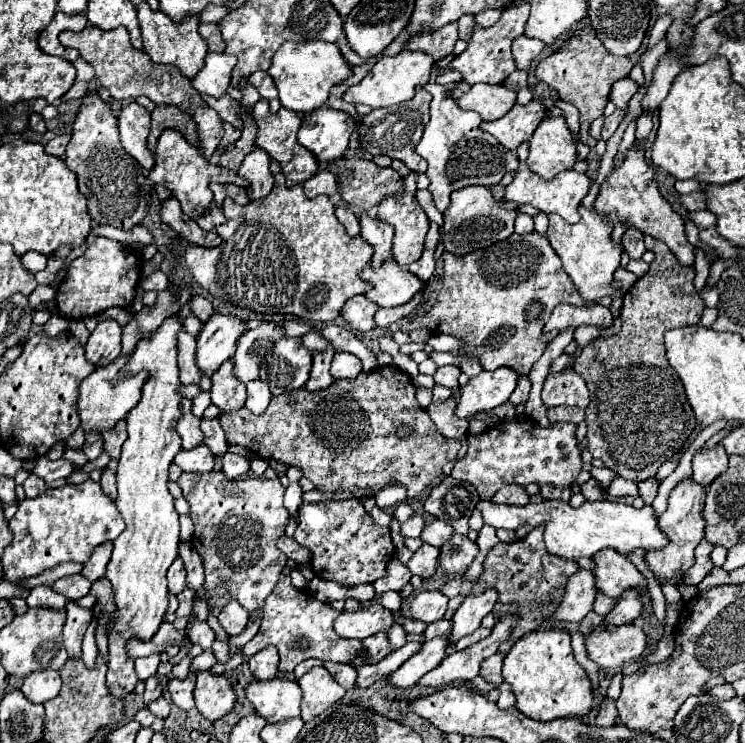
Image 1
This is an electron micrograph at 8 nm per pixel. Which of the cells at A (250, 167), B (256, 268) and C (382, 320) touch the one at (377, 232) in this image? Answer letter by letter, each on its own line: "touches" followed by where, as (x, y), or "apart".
A: apart
B: touches (370, 245)
C: apart

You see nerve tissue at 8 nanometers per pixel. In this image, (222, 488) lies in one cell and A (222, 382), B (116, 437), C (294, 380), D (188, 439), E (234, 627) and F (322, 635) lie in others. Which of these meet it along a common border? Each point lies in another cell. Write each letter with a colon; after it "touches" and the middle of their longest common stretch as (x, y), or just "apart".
A: apart
B: apart
C: apart
D: apart
E: touches (238, 603)
F: touches (271, 591)

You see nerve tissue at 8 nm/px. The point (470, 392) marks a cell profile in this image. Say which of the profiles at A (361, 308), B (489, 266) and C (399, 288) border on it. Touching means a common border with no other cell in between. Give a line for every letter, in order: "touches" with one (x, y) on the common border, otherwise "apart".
A: apart
B: touches (501, 367)
C: apart

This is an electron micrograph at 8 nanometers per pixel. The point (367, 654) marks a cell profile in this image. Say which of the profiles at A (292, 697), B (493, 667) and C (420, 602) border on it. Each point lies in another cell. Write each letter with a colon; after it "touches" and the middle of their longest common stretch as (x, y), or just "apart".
A: apart
B: apart
C: apart

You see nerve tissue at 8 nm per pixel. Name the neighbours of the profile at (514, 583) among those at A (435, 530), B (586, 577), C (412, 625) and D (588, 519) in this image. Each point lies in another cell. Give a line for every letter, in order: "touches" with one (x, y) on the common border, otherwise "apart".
A: apart
B: touches (566, 585)
C: apart
D: touches (546, 546)

